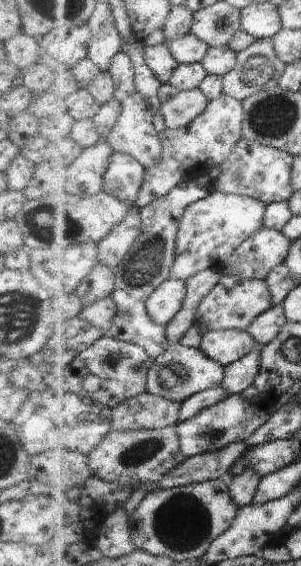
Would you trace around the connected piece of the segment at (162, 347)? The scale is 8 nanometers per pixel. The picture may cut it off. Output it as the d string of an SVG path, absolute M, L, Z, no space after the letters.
M197 180L185 181L165 197L140 209L144 220L142 235L124 258L124 263L117 268L116 289L111 297L117 303L118 313L106 336L141 345L155 361L171 348L173 344L168 337L168 327L153 321L147 311L147 301L174 275L180 249L178 237L185 213L194 202L206 199L209 195L211 191Z

